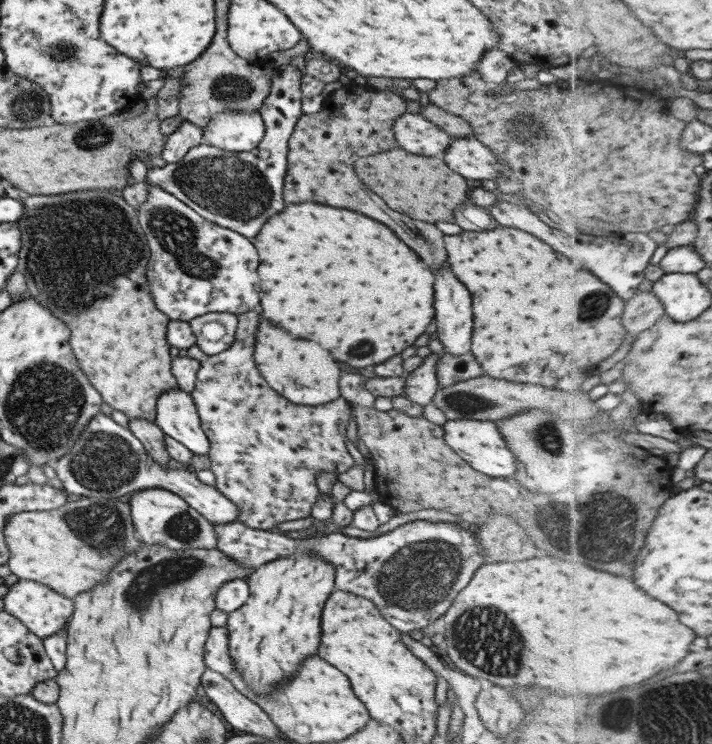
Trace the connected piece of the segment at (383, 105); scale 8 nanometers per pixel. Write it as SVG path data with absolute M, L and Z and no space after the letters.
M351 83L332 93L325 99L320 112L303 113L294 127L289 138L288 170L283 196L286 202L318 202L334 208L350 208L364 216L370 216L392 228L392 232L414 252L418 252L420 260L430 270L434 270L446 260L442 232L434 224L424 224L420 220L412 220L400 212L390 210L380 196L376 196L360 182L355 173L355 162L359 158L396 148L394 119L404 113L405 98L399 90L379 91Z

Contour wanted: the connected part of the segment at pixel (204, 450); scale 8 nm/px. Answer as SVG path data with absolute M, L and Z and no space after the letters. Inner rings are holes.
M180 388L163 392L156 403L155 424L165 435L181 442L193 454L207 455L210 443L202 431L196 403Z

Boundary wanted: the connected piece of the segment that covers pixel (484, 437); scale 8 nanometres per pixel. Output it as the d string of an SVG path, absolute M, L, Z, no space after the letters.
M446 420L443 426L446 444L474 470L492 478L508 479L516 472L516 459L495 422L482 420Z

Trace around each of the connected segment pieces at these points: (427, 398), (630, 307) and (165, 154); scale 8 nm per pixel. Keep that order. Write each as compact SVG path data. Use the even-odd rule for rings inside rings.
M432 353L424 358L422 365L405 376L403 396L408 400L426 406L433 400L435 392L440 387L436 376L436 365L442 354Z
M639 291L636 298L627 302L625 326L635 342L642 332L656 326L666 315L667 309L655 292Z
M183 120L179 127L166 137L165 145L160 155L167 163L178 162L182 160L182 157L190 148L203 143L202 136L202 128Z

